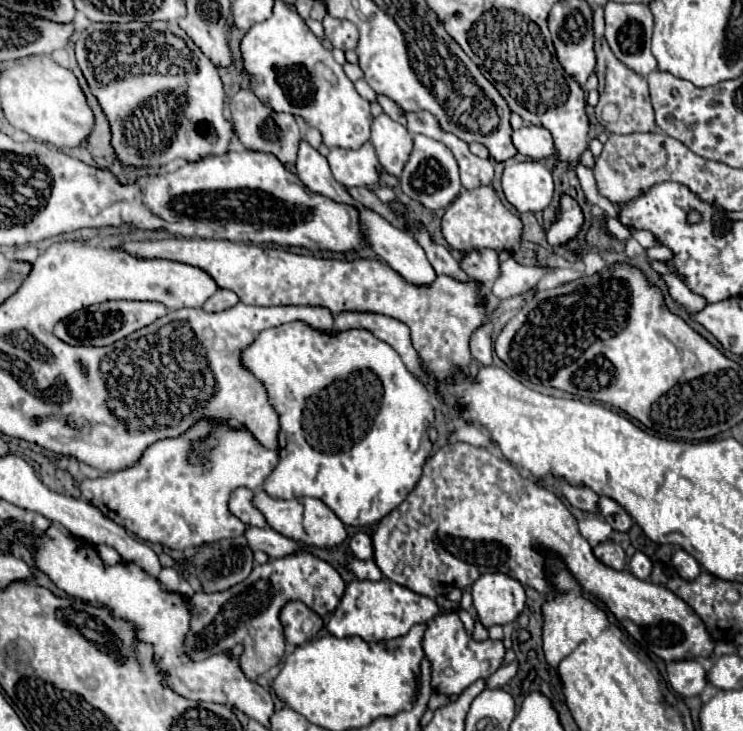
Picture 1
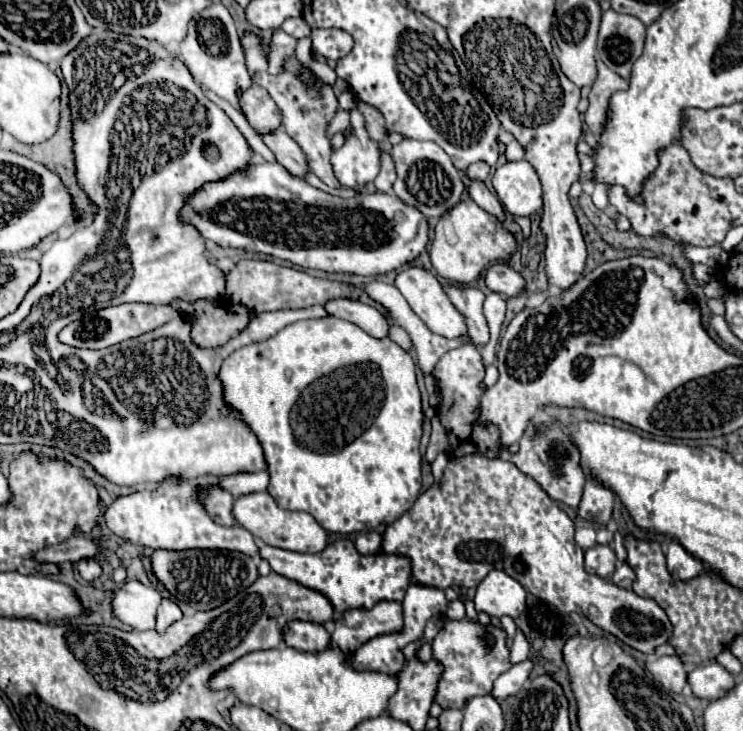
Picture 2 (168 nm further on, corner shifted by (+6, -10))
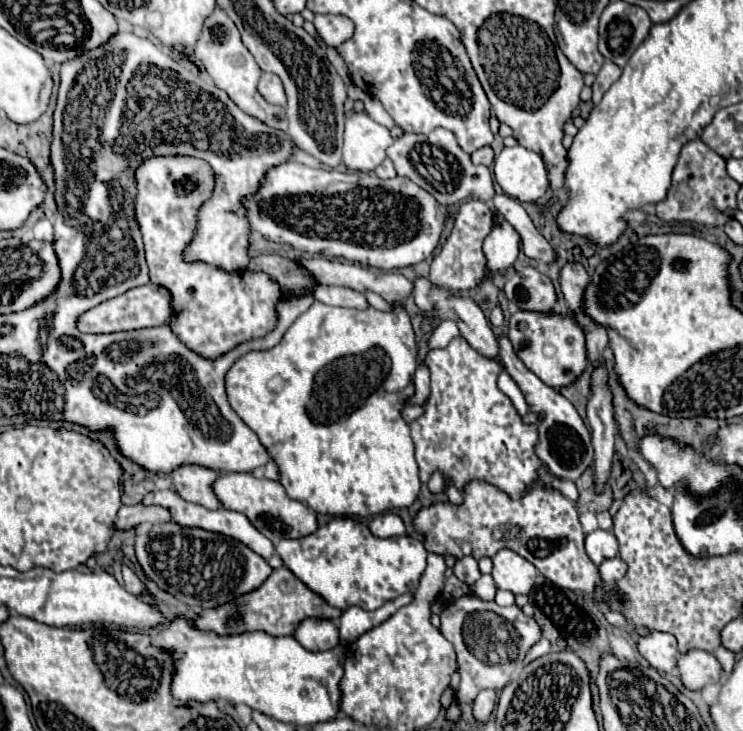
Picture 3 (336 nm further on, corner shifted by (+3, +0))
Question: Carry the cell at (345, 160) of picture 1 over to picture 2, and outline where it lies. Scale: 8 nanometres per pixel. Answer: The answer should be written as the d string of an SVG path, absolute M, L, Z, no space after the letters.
M354 134L346 138L344 146L334 150L332 166L342 186L358 190L372 182L380 172L380 146L374 140L360 142Z

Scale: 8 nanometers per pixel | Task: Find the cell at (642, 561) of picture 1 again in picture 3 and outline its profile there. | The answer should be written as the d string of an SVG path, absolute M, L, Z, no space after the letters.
M615 556L615 558L611 558L611 560L605 560L605 562L599 566L599 572L601 572L603 582L609 584L609 586L613 586L617 580L621 580L621 578L625 576L627 564L625 564L619 556Z

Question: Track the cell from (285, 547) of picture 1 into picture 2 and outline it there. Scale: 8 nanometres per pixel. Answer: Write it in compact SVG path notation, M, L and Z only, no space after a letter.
M348 538L330 542L322 552L316 554L300 554L264 544L260 546L260 556L268 560L272 570L280 576L296 580L298 584L324 594L336 612L346 612L354 608L370 610L372 606L376 606L376 602L382 600L402 602L406 588L412 582L412 564L408 562L408 558L384 552L362 556L356 550L354 542Z

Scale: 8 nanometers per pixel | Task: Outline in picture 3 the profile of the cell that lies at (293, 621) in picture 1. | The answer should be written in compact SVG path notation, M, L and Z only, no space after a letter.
M305 618L293 636L301 646L307 646L307 650L313 652L331 650L339 644L339 630L327 618Z

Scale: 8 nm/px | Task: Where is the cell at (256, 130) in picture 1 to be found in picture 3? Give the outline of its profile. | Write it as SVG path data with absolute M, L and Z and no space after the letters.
M263 72L257 88L259 88L259 94L261 94L267 102L271 102L271 104L275 104L275 106L285 106L285 104L287 104L283 84L281 84L281 80L279 80L275 74Z

